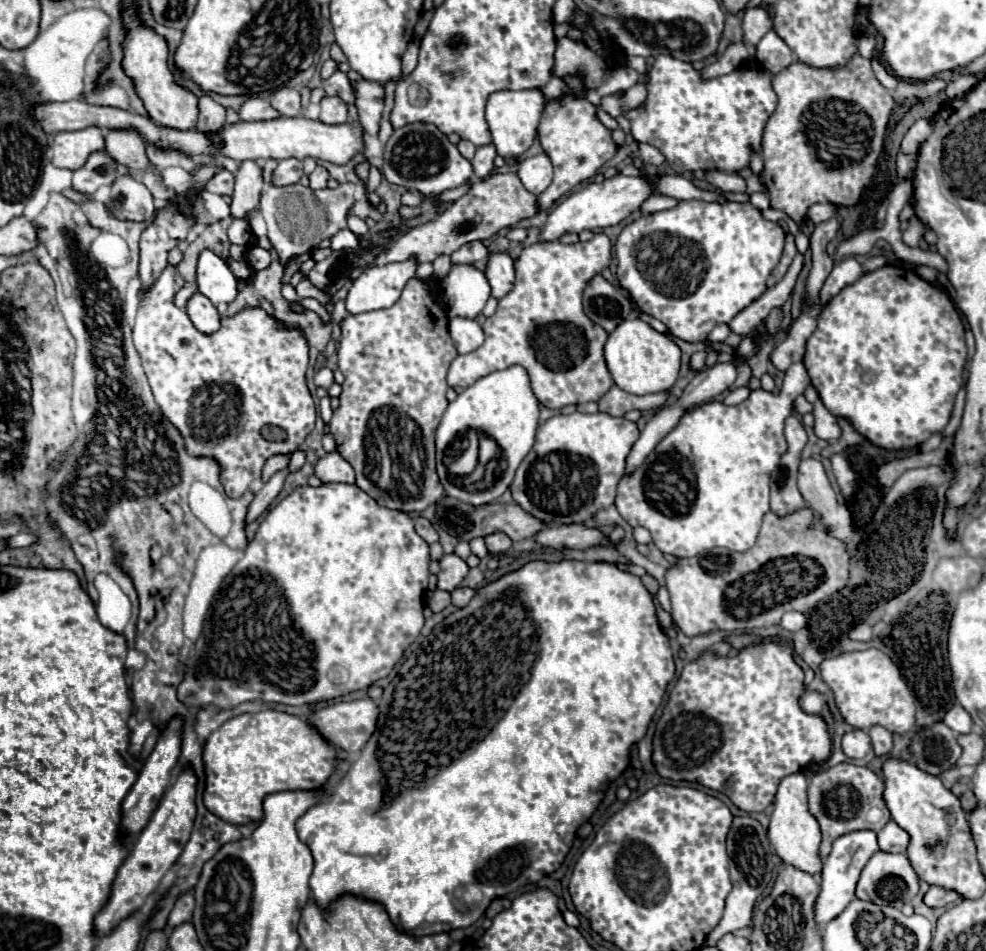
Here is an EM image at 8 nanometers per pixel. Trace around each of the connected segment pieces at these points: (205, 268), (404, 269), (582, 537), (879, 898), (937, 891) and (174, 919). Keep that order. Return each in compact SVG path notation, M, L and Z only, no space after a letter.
M212 250L200 254L196 270L196 282L200 292L214 304L230 304L238 294L238 280L228 268L226 260Z
M396 262L386 266L372 266L364 270L352 284L346 308L350 314L362 314L370 310L384 310L396 304L402 288L410 278L414 278L416 262Z
M568 524L568 526L544 526L540 532L534 534L534 540L542 546L552 548L590 548L602 546L606 542L604 534L596 528L586 528L582 524Z
M878 850L868 864L864 866L860 880L856 884L856 898L858 900L866 900L866 902L874 902L874 904L882 904L882 906L894 906L894 908L902 908L906 902L910 902L916 894L918 894L918 876L908 860L906 854L890 854L890 852L882 852Z
M930 886L928 894L924 896L924 902L934 908L934 906L952 904L952 902L956 902L958 898L960 898L960 896L958 896L958 892L954 892L954 890L948 890L948 888L942 888L942 886Z
M190 892L182 894L174 906L174 910L170 912L168 916L168 930L184 924L184 922L190 922L192 920L192 912L194 912L194 898Z

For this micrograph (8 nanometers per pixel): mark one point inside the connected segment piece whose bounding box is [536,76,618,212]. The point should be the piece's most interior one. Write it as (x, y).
(578, 145)

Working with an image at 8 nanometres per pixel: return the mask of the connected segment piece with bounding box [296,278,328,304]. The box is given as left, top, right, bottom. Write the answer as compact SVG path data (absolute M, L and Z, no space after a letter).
M304 278L304 280L296 286L296 292L298 292L300 298L316 298L320 304L326 304L326 302L328 302L328 296L326 296L322 290L318 290L316 286L312 286L308 278Z

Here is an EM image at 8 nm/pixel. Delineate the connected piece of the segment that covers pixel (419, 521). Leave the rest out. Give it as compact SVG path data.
M416 518L416 532L428 542L428 544L432 544L432 542L438 542L438 532L432 528L432 524L426 520L426 518Z

